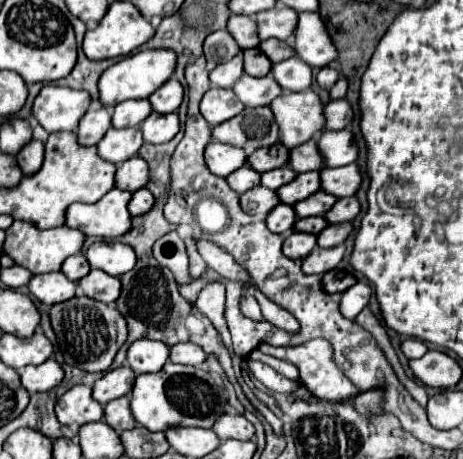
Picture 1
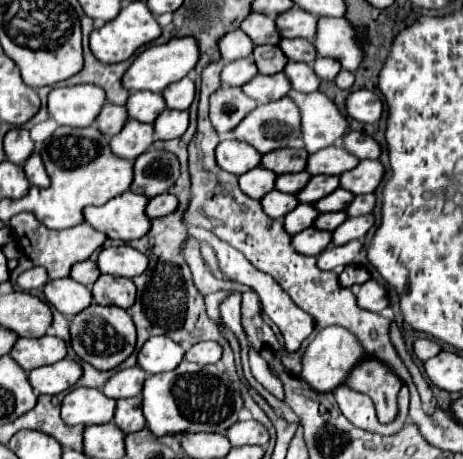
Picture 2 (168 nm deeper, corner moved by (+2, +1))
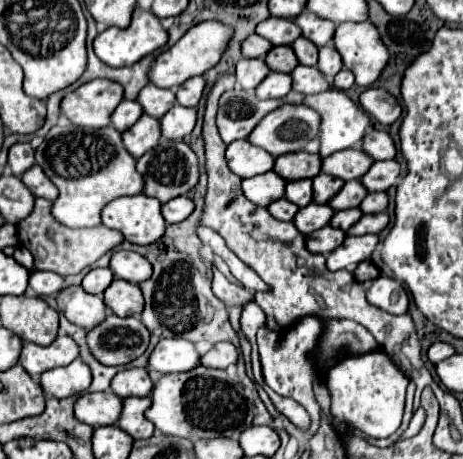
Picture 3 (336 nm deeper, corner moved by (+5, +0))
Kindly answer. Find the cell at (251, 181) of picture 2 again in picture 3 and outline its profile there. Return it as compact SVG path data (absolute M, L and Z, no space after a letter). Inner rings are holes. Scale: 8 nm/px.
M266 171L262 175L242 179L242 191L254 205L260 205L260 207L266 207L272 201L284 197L284 185L286 181L278 177L274 171Z

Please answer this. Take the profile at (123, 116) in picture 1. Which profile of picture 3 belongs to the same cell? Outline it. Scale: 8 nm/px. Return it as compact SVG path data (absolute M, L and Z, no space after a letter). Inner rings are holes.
M150 83L138 93L136 101L140 103L146 115L156 117L156 119L160 119L176 103L174 89L158 89L156 85L150 85Z

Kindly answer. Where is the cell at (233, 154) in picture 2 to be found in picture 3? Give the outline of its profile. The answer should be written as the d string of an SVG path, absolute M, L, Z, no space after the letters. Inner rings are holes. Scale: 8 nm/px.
M246 139L232 141L226 147L226 161L228 161L230 171L236 173L242 179L266 173L274 165L274 157L270 157L270 153L266 153L264 149L254 147Z

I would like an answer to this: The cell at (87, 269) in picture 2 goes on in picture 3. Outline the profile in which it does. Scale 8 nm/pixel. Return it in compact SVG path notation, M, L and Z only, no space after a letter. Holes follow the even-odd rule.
M90 269L82 281L82 287L86 293L102 295L112 279L114 279L114 275L110 273L110 269Z

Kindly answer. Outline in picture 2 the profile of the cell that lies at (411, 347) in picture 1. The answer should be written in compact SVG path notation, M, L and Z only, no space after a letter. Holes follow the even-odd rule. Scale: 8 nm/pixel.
M417 340L415 342L415 354L423 362L437 356L439 352L441 352L441 346L437 342L433 342L433 340Z

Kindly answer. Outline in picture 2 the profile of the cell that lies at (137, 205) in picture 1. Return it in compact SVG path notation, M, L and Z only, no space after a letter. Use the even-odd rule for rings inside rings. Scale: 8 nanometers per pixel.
M159 194L155 198L149 200L147 204L147 216L149 218L161 218L161 216L167 216L171 212L175 212L179 206L179 200L173 196L173 194Z

